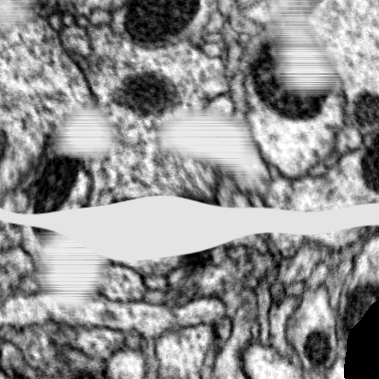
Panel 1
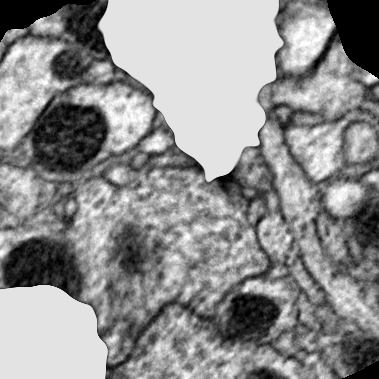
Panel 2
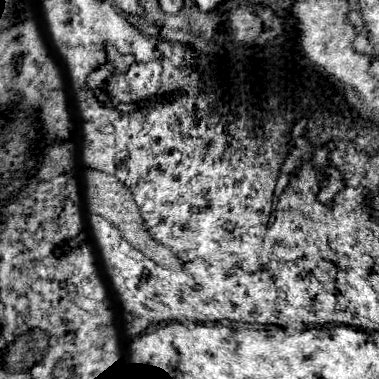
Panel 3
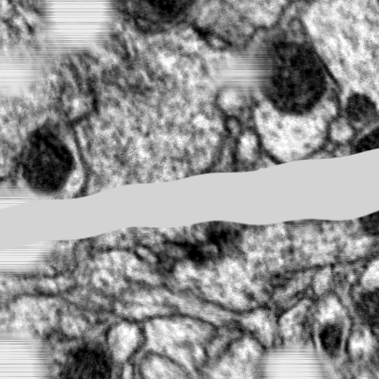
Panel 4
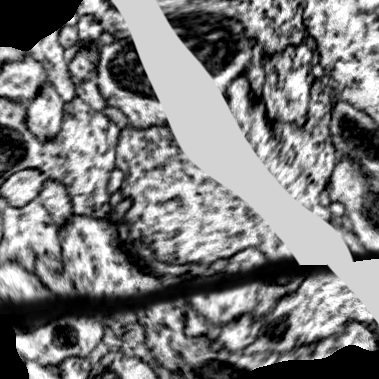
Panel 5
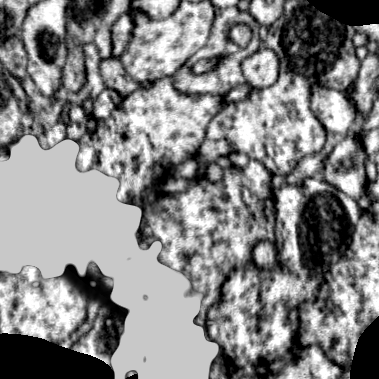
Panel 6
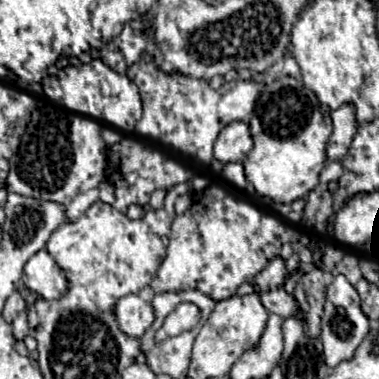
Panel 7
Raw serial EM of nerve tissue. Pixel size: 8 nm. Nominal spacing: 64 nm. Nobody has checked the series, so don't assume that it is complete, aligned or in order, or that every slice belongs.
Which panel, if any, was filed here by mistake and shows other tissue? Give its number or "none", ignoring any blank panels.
3

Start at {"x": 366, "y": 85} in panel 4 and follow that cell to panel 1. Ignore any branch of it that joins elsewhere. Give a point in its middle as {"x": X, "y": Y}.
{"x": 351, "y": 24}

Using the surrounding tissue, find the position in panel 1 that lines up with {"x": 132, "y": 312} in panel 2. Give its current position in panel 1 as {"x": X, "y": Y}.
{"x": 101, "y": 72}

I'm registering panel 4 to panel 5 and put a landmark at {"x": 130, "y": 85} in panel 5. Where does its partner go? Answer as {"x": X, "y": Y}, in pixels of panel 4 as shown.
{"x": 56, "y": 176}

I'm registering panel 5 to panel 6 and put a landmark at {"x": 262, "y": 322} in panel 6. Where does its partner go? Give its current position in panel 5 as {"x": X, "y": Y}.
{"x": 288, "y": 73}

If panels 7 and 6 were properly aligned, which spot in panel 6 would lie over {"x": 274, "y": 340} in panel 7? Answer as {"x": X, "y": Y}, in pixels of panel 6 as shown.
{"x": 120, "y": 34}

